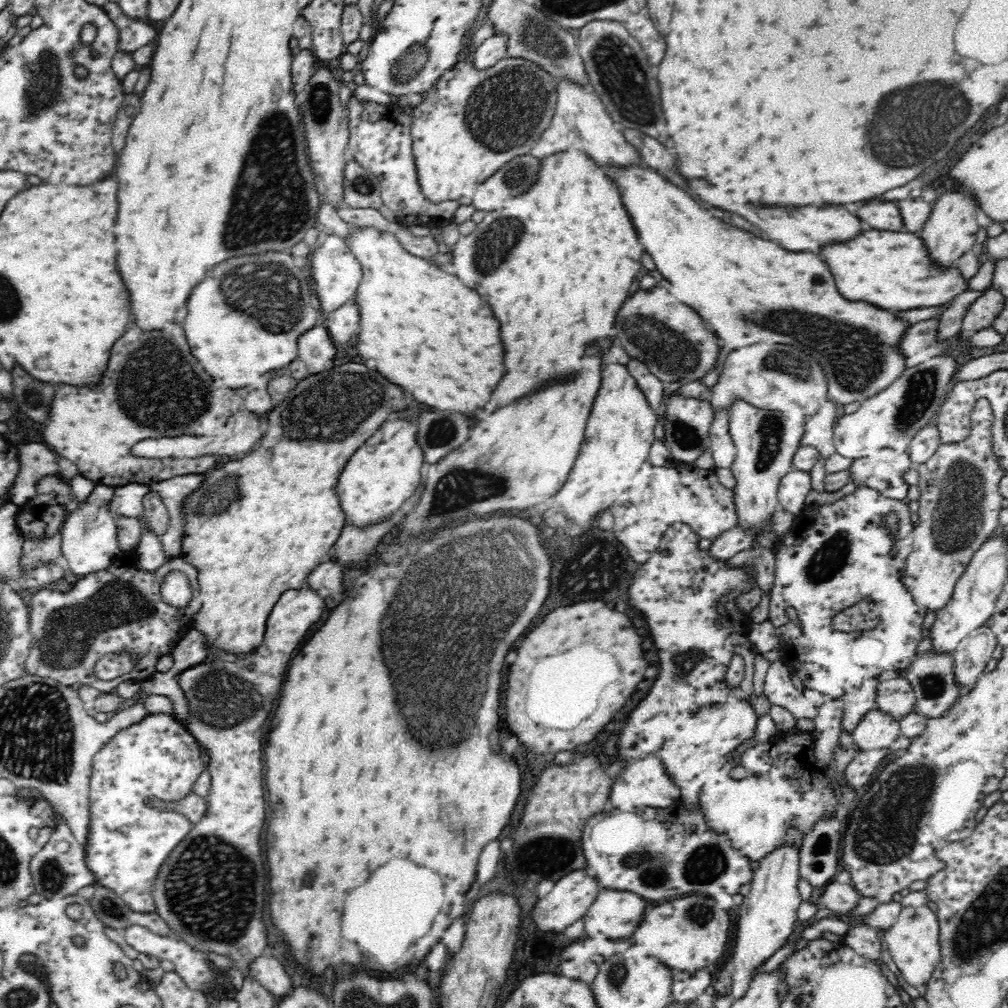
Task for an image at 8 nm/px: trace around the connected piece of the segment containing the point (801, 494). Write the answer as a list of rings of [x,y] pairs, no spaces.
[[[795,469],[788,471],[781,478],[777,490],[779,508],[794,515],[800,514],[804,510],[804,499],[810,490],[809,472]]]

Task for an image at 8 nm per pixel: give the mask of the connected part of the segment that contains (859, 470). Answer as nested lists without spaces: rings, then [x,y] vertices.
[[[882,449],[876,451],[872,456],[853,460],[849,467],[851,481],[858,484],[858,488],[876,488],[888,498],[902,500],[906,498],[910,486],[904,481],[904,473],[913,464],[910,460],[908,450],[900,451],[896,449]]]

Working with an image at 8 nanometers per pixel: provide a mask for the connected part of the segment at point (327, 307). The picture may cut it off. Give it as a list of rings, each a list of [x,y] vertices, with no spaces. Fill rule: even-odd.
[[[327,236],[320,248],[312,255],[312,276],[316,283],[316,296],[320,297],[320,310],[332,312],[355,299],[357,288],[363,277],[360,261],[350,249],[347,240],[338,236]]]

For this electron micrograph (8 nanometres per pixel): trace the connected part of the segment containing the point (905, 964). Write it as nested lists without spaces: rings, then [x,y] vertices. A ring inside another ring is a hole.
[[[927,905],[918,906],[918,908],[902,907],[896,923],[885,930],[884,938],[888,952],[910,986],[923,988],[940,962],[939,932],[940,922],[937,914]]]

